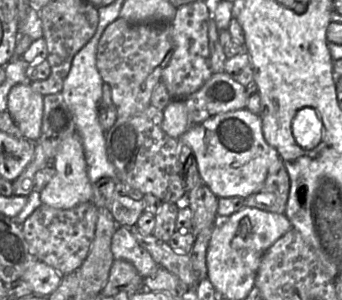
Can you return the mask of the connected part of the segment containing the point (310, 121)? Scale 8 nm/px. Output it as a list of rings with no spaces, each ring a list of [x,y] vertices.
[[[312,107],[301,108],[292,121],[292,133],[296,142],[305,149],[313,149],[322,139],[323,123]]]

